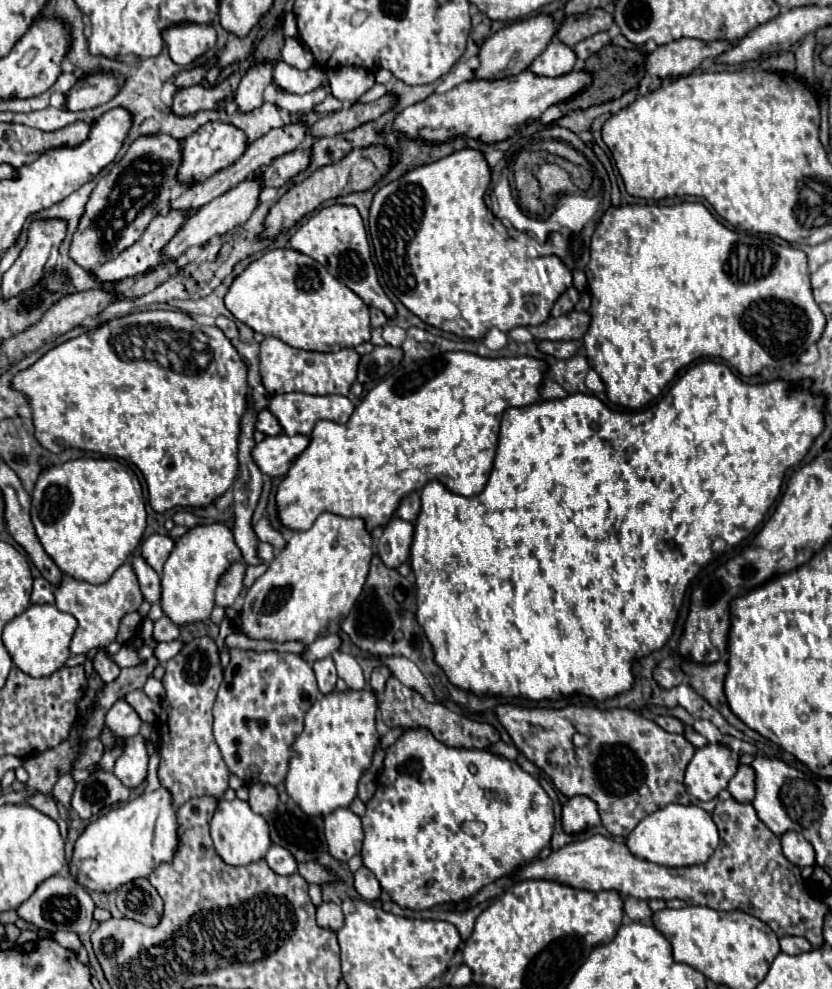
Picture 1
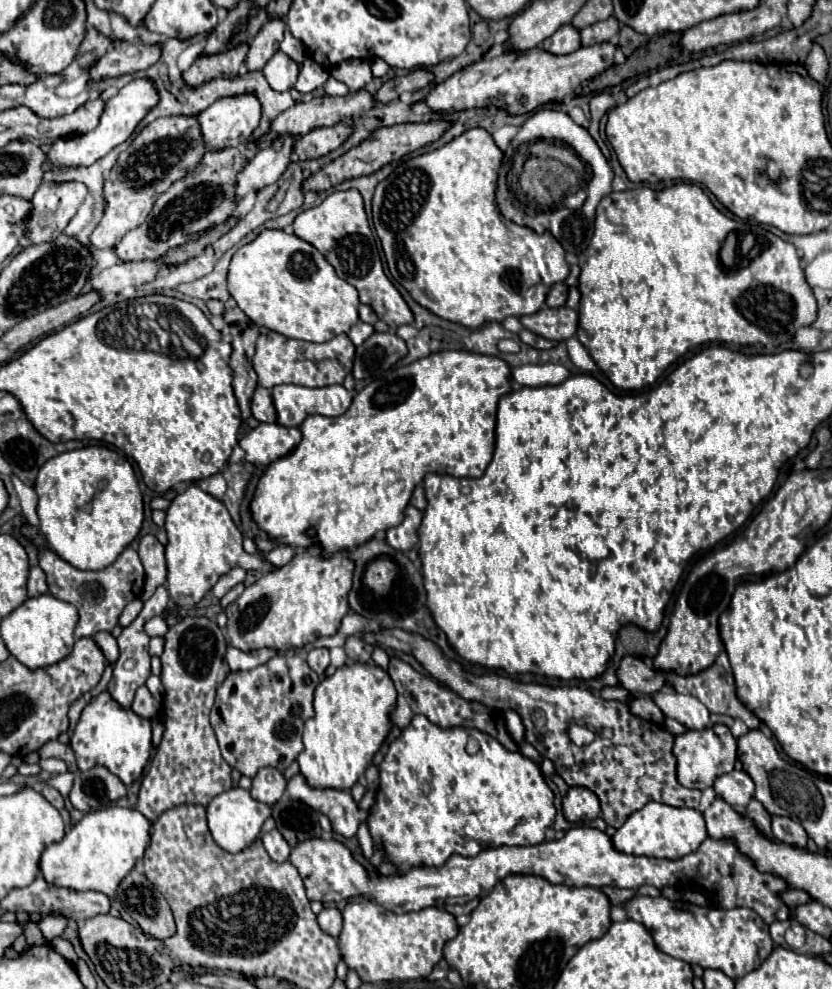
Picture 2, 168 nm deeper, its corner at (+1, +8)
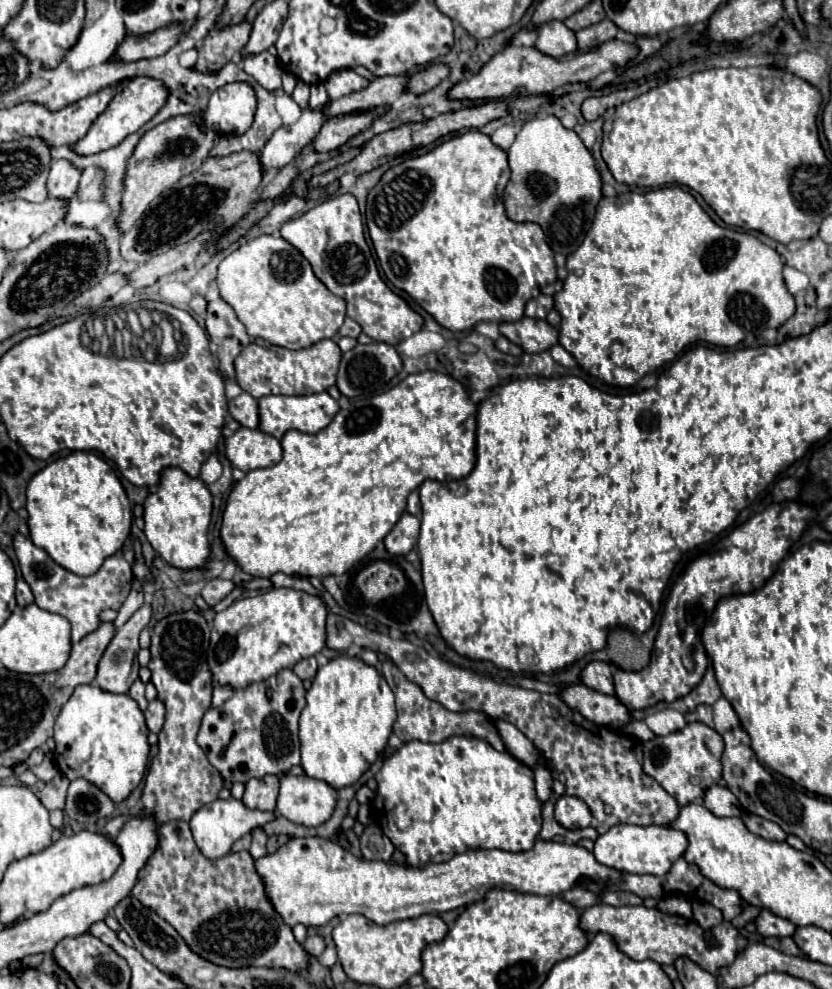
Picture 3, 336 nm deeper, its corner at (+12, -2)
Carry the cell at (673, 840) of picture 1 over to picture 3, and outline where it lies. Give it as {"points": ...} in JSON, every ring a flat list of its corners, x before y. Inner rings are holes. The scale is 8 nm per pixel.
{"points":[[615,825,595,841,593,855,601,865,613,867,625,873,651,873,665,875,671,865,685,853,689,841,683,831,665,825]]}

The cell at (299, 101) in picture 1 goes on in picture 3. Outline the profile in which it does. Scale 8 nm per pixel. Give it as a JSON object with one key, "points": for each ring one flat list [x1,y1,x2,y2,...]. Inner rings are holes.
{"points":[[297,81,297,87,295,87,295,91,293,91,293,99,297,101,297,105,305,107,307,101,309,101,309,85]]}

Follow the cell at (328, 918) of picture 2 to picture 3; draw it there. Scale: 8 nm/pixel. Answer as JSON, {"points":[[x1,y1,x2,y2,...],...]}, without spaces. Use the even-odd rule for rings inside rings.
{"points":[[313,933,313,935,309,935,309,937,305,939,303,947,305,947,305,951,307,951,309,955,313,955,313,957,319,957,319,955,325,951,325,939,323,939,321,935]]}

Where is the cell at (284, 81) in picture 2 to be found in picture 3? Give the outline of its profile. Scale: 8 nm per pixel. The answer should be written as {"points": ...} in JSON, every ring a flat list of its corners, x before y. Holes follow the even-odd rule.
{"points":[[269,51,257,53,257,55,245,55,245,73,251,75,265,91,273,93,275,89,281,89,281,75,283,67,277,63,277,57,273,57]]}

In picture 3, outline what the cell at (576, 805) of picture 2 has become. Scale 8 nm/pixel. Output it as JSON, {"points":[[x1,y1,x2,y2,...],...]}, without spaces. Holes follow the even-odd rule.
{"points":[[563,795,555,803,555,821,559,825,563,825,565,829,589,827,591,811,589,811,589,807,581,799]]}

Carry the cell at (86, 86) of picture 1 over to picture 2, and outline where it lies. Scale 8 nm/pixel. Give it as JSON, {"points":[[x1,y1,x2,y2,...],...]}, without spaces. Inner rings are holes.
{"points":[[140,39,120,41,114,45,114,49,110,49,104,57,98,59,98,63,90,73,90,79,96,81,96,77,118,77,148,69,160,59,160,53,162,47,158,43,146,45]]}

